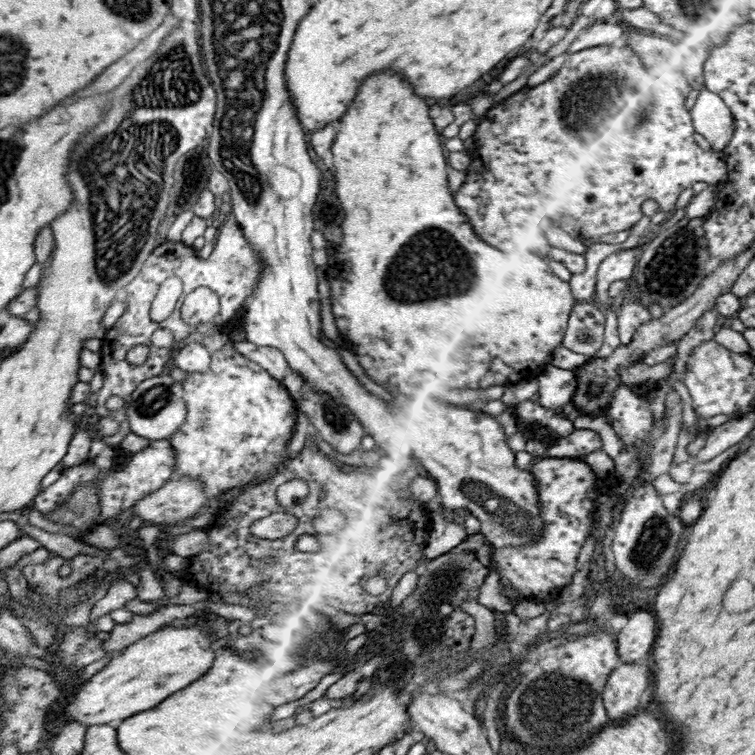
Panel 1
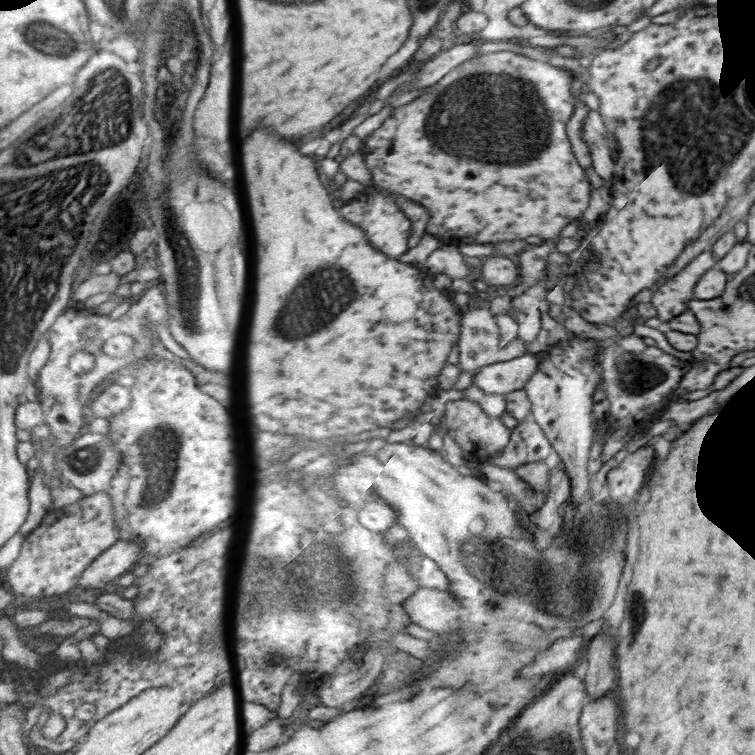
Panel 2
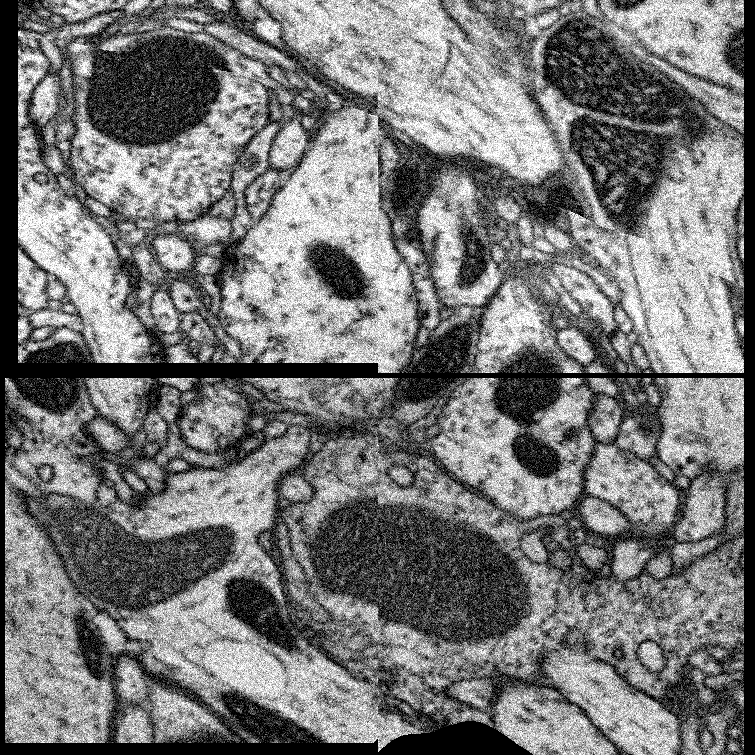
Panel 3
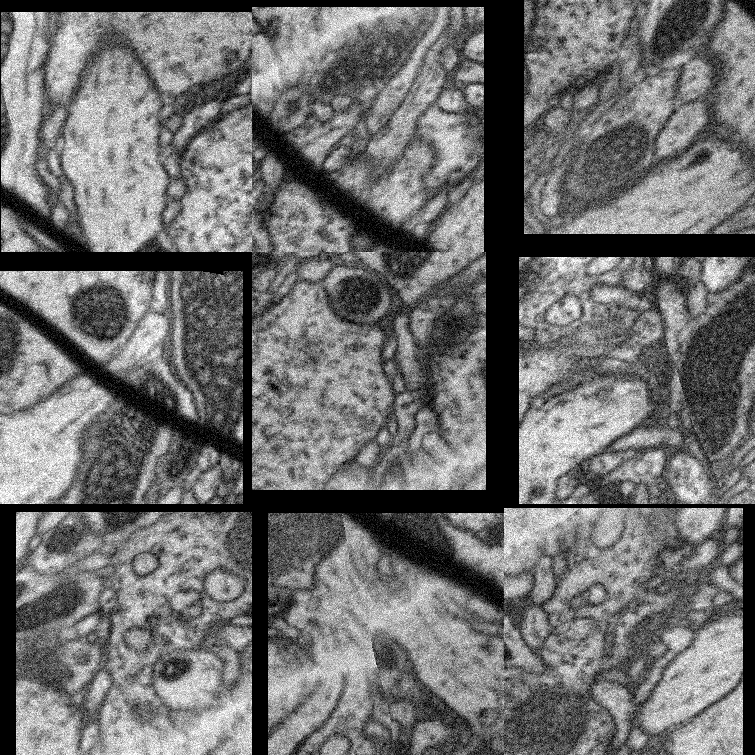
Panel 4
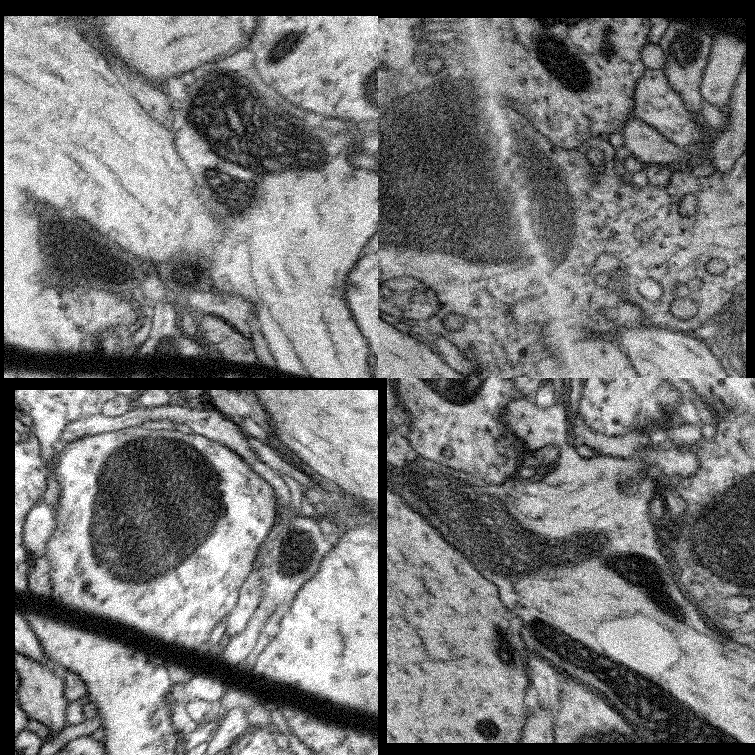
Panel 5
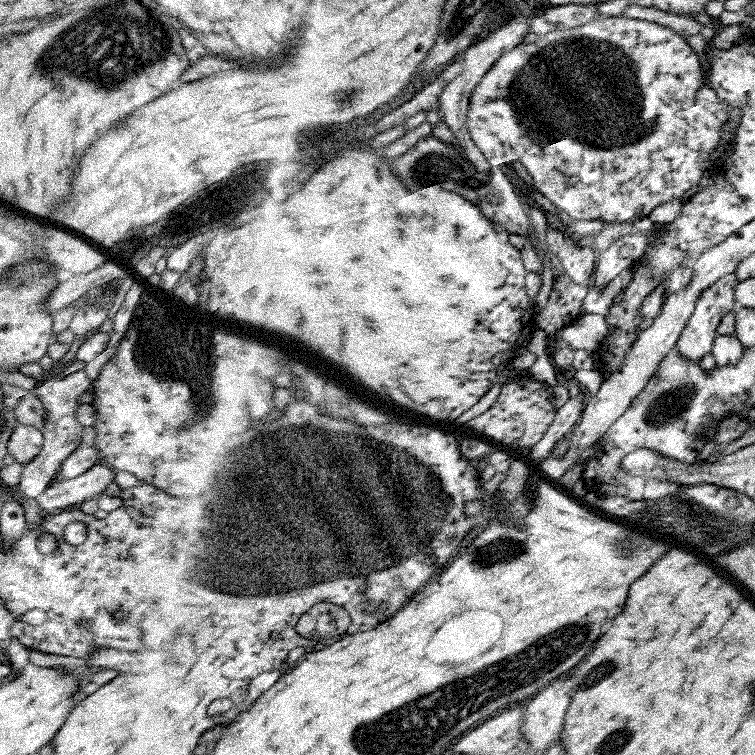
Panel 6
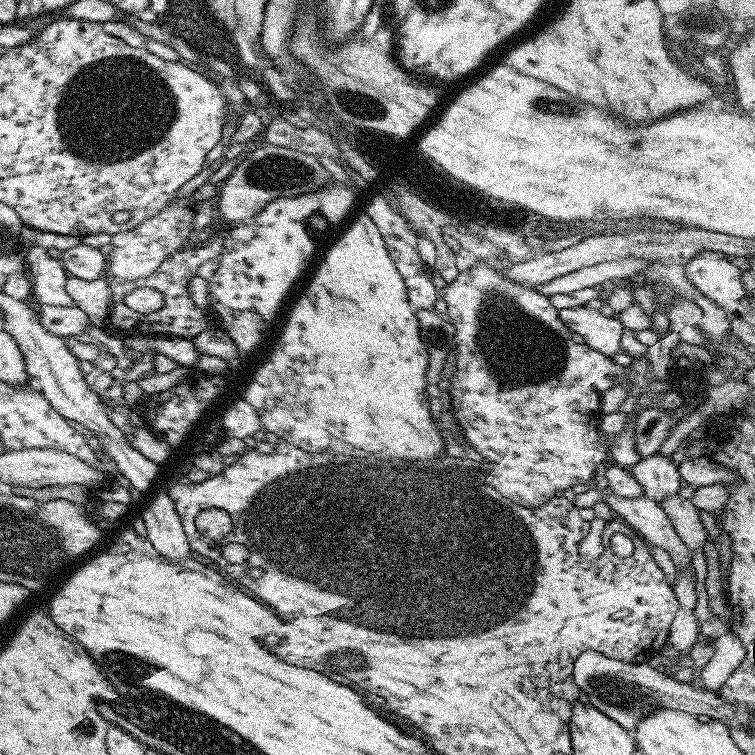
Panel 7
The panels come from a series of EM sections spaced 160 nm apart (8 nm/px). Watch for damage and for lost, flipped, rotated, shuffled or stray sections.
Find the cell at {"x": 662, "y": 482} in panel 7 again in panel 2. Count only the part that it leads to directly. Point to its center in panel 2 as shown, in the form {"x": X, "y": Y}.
{"x": 14, "y": 237}

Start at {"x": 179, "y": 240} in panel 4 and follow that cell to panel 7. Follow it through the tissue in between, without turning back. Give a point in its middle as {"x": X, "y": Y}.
{"x": 78, "y": 132}

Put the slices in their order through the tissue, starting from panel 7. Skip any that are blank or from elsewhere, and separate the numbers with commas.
7, 6, 5, 3, 2, 1, 4

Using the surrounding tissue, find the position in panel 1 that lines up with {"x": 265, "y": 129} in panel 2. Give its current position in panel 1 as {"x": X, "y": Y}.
{"x": 389, "y": 99}

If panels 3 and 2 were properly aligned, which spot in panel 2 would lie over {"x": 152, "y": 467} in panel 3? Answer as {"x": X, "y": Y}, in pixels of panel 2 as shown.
{"x": 542, "y": 470}

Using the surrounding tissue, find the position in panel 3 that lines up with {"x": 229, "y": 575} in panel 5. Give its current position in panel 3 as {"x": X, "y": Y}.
{"x": 221, "y": 158}

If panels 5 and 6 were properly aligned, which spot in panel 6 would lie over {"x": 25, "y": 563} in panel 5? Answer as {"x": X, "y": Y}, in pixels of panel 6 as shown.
{"x": 731, "y": 125}

